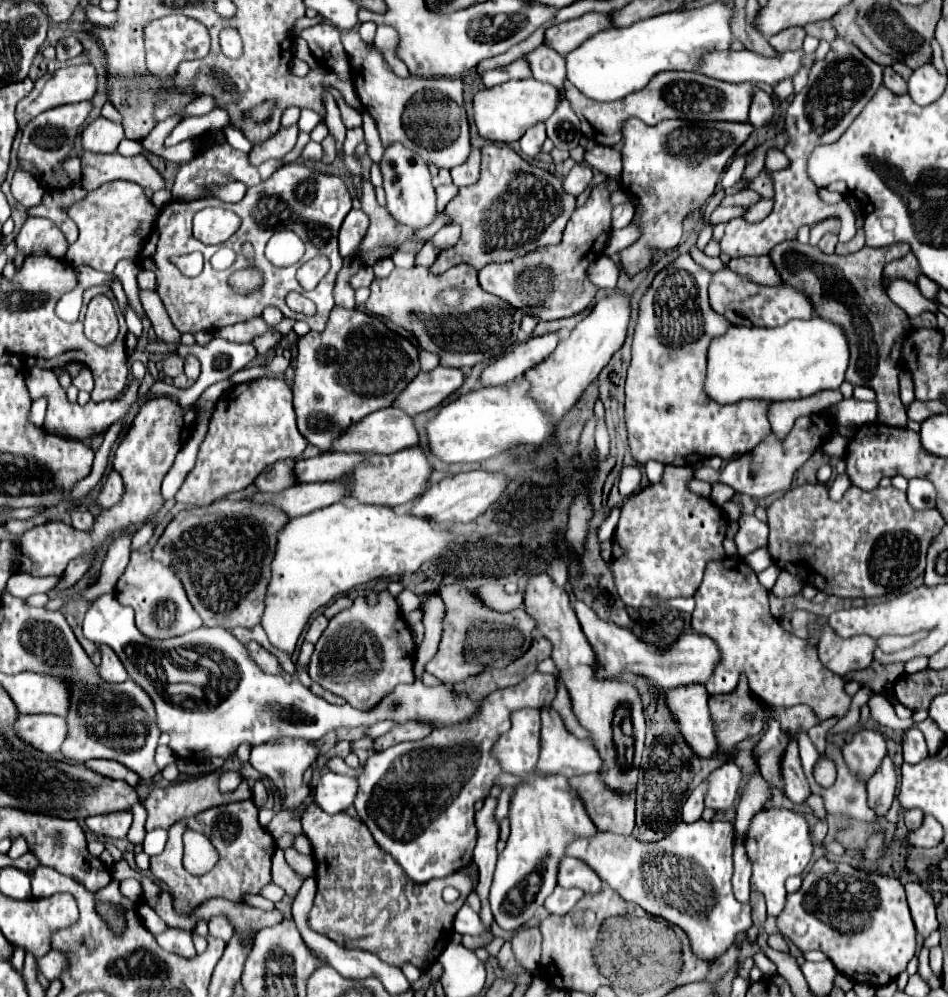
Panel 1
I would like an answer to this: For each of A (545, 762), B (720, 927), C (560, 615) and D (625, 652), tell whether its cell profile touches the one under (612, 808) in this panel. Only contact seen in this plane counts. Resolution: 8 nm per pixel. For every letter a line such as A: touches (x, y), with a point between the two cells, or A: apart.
A: touches (583, 774)
B: touches (614, 832)
C: touches (612, 790)
D: apart

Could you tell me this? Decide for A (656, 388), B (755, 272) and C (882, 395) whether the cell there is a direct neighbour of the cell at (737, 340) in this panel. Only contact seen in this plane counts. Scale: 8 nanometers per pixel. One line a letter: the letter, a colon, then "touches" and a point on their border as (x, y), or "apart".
A: touches (705, 378)
B: apart
C: touches (843, 334)

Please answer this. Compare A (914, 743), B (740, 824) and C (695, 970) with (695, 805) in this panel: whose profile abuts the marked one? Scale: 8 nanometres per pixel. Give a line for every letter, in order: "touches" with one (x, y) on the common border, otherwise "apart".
A: apart
B: apart
C: apart

